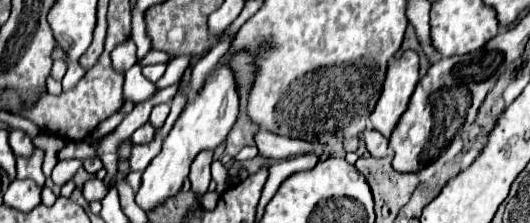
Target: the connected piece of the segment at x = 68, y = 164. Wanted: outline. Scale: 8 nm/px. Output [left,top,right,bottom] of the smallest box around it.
[51,159,81,185]

